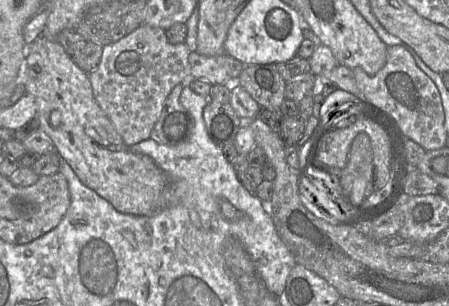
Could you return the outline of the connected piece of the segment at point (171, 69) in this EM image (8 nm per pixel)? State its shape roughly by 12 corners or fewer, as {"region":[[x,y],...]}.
{"region":[[145,24],[103,46],[88,75],[126,145],[149,139],[185,42]]}

